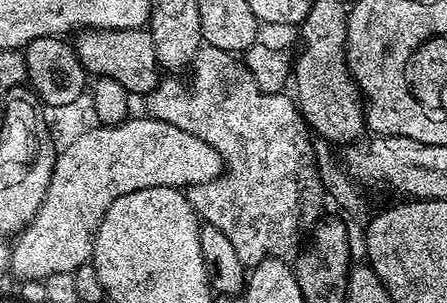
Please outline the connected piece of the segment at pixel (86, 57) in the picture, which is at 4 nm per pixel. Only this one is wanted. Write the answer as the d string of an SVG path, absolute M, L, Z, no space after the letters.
M88 28L76 33L77 40L72 41L79 62L86 73L94 77L115 78L130 94L148 94L159 83L159 65L152 34L144 28Z

